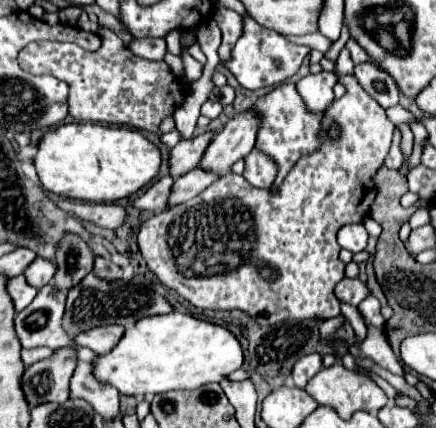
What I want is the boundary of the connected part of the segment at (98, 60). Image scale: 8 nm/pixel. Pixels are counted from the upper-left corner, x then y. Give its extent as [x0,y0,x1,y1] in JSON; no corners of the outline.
[19,27,189,135]

